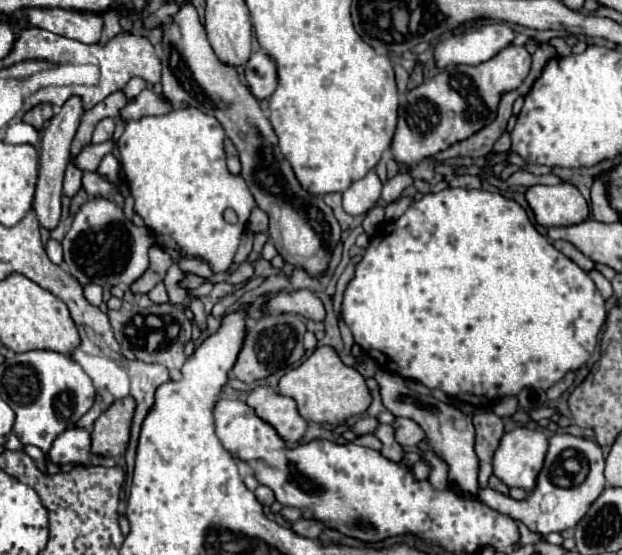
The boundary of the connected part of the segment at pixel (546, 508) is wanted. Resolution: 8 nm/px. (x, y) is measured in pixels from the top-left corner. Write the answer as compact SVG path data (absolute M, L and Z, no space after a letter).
M554 434L550 438L550 448L546 452L544 468L538 474L536 488L532 490L532 494L528 494L526 500L516 502L510 496L502 496L500 492L490 488L478 490L478 498L492 510L518 518L532 532L546 536L550 532L564 532L568 528L574 528L584 518L592 502L600 496L604 486L606 480L602 448L588 438L576 438L572 434Z

